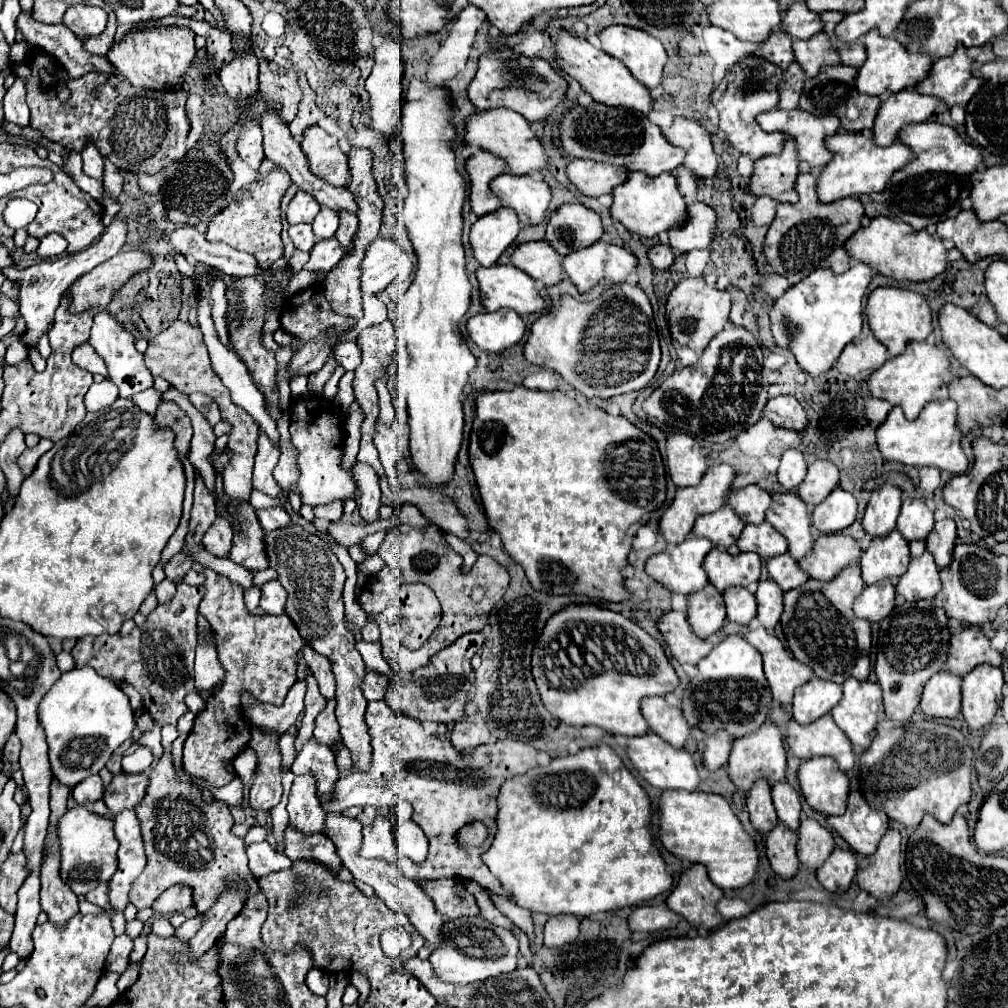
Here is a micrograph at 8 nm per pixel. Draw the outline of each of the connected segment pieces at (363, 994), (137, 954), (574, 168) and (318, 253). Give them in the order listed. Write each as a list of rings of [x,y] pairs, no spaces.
[[[353,972],[349,978],[351,978],[351,984],[359,990],[357,1004],[365,1004],[365,1000],[369,998],[369,980],[365,980],[365,974],[361,972]]]
[[[141,934],[137,940],[133,940],[135,942],[135,946],[133,946],[133,952],[131,952],[131,960],[133,962],[139,962],[143,956],[145,956],[145,952],[147,952],[147,936],[145,934]]]
[[[573,160],[567,166],[567,178],[577,186],[581,194],[599,198],[603,194],[609,194],[615,186],[623,184],[627,178],[627,170],[593,160]]]
[[[335,238],[321,240],[313,246],[311,258],[305,264],[305,268],[311,272],[317,272],[317,274],[327,274],[341,260],[341,256],[343,256],[343,248],[341,248],[341,244],[337,244]]]

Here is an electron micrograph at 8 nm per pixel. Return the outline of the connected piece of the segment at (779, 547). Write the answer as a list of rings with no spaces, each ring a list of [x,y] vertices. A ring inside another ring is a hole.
[[[747,524],[737,540],[741,552],[757,552],[761,558],[773,558],[787,552],[787,540],[769,524]]]

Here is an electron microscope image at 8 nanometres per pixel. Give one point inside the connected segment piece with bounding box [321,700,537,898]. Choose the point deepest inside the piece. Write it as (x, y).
(447, 790)

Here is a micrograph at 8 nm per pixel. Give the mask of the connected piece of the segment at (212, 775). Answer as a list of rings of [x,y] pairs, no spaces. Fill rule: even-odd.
[[[203,572],[205,574],[205,596],[201,600],[203,616],[207,618],[211,628],[215,630],[217,640],[217,654],[219,662],[225,668],[225,678],[221,684],[217,684],[213,690],[201,692],[205,698],[207,708],[195,718],[195,726],[185,740],[183,748],[183,764],[185,770],[205,778],[211,786],[225,786],[233,780],[233,768],[231,760],[247,748],[249,742],[249,724],[239,714],[241,708],[241,690],[249,690],[257,700],[269,702],[269,704],[283,704],[289,688],[297,682],[297,664],[299,664],[299,652],[305,646],[303,638],[299,636],[295,624],[289,616],[257,616],[251,614],[245,608],[243,602],[243,588],[239,584],[233,584],[227,576],[221,576],[217,572]],[[219,588],[223,590],[227,600],[219,594]]]

